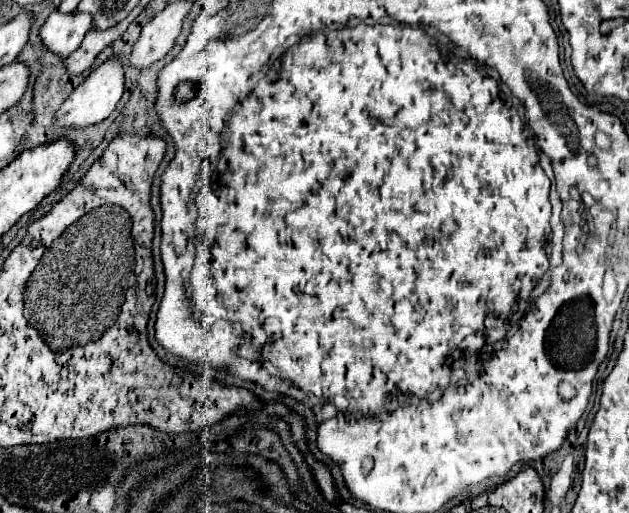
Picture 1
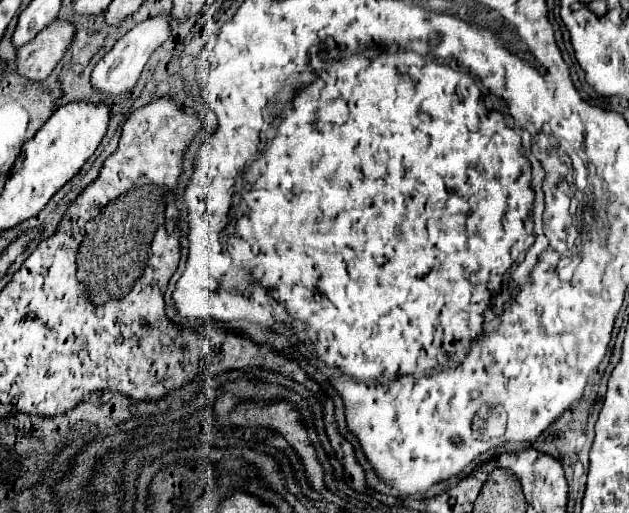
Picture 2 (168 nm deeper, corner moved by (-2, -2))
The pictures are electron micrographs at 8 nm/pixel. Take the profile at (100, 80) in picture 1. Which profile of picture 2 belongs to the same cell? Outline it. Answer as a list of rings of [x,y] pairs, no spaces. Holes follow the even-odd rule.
[[[171,15],[165,17],[153,17],[147,19],[143,23],[139,23],[137,27],[133,27],[131,31],[127,31],[109,53],[105,53],[105,57],[95,65],[93,73],[91,73],[91,89],[97,89],[99,93],[105,93],[107,97],[117,97],[123,95],[127,91],[131,91],[131,87],[135,87],[147,59],[151,57],[151,53],[169,37],[169,25],[171,25]]]

